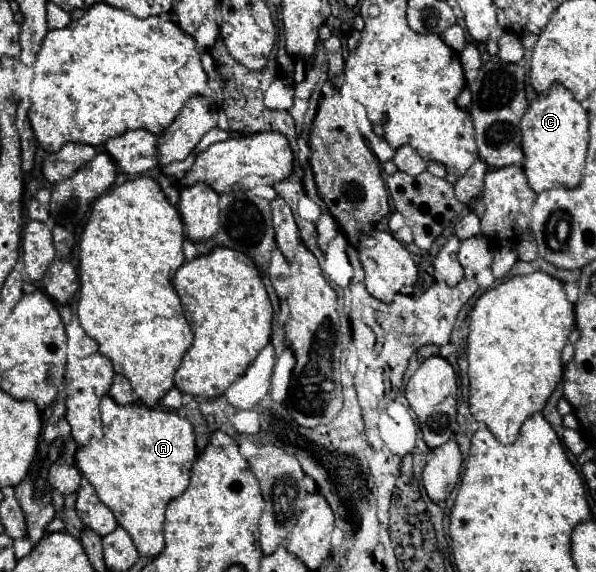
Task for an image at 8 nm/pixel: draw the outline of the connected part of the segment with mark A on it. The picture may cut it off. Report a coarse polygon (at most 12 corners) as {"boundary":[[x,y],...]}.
{"boundary":[[101,400],[77,468],[141,556],[165,548],[193,424]]}

